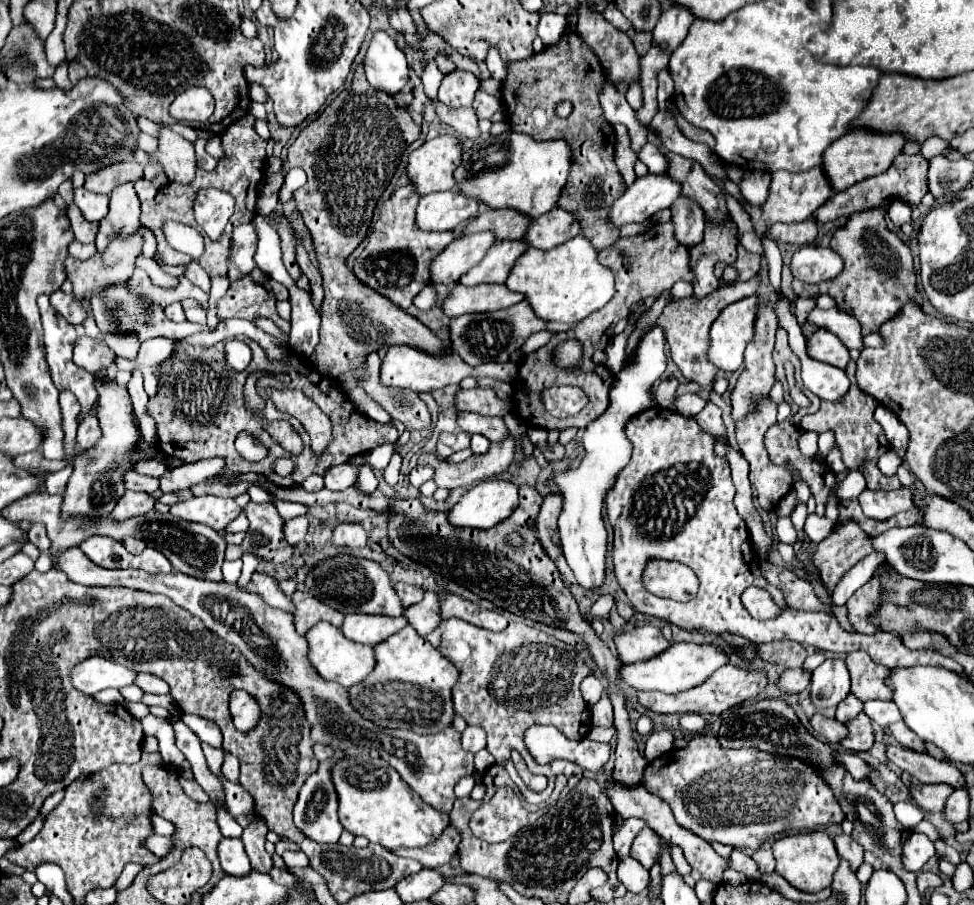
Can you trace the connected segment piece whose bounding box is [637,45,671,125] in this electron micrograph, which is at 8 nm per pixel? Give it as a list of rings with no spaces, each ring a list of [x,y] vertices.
[[[651,45],[651,49],[641,57],[641,89],[643,89],[643,107],[637,111],[639,121],[647,125],[657,113],[657,73],[667,69],[669,51],[665,47]]]

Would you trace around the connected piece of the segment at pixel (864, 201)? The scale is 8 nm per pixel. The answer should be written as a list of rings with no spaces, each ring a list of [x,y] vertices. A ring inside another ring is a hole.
[[[915,153],[915,155],[897,155],[893,165],[877,175],[877,177],[869,177],[869,179],[863,179],[843,191],[837,191],[823,207],[819,207],[819,211],[815,211],[815,217],[819,223],[825,223],[825,221],[833,221],[833,219],[839,219],[839,217],[851,217],[855,213],[861,213],[861,211],[871,211],[871,209],[883,209],[887,205],[887,201],[893,201],[893,199],[899,199],[911,207],[917,207],[923,199],[923,195],[929,191],[929,185],[927,185],[927,169],[929,169],[929,161],[921,155],[921,153]]]

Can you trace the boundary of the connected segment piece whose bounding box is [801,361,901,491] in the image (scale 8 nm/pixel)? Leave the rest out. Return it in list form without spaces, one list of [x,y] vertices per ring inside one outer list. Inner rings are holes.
[[[849,361],[849,365],[845,367],[845,373],[851,381],[851,387],[847,391],[847,395],[843,395],[837,403],[825,403],[821,401],[821,407],[817,413],[813,415],[805,415],[801,419],[801,427],[807,431],[815,431],[815,433],[825,433],[831,431],[835,433],[835,441],[841,447],[843,453],[843,463],[849,471],[861,471],[867,479],[867,489],[895,489],[901,487],[899,479],[895,477],[885,477],[879,469],[877,469],[877,459],[889,449],[889,443],[885,439],[885,431],[883,427],[873,419],[873,409],[877,405],[877,399],[863,393],[855,381],[855,361]]]

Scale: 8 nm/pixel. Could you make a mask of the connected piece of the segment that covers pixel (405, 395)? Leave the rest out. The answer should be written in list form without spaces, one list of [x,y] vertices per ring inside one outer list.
[[[371,353],[367,357],[367,375],[359,383],[383,409],[397,421],[405,425],[407,431],[421,431],[421,429],[433,429],[431,415],[427,411],[427,405],[419,399],[417,393],[411,389],[397,389],[397,387],[383,387],[381,385],[381,357],[377,353]]]

